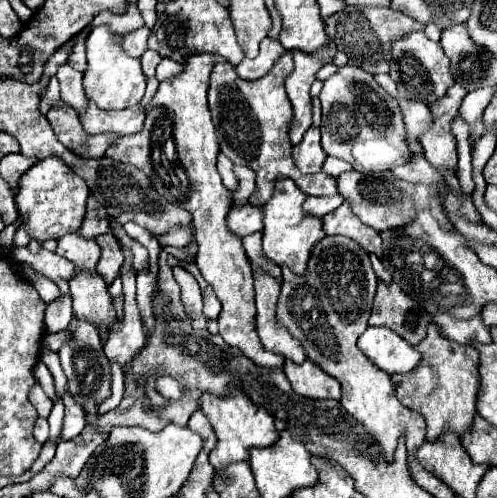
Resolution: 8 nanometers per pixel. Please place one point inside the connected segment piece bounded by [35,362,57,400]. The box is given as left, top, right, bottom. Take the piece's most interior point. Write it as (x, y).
(42, 374)

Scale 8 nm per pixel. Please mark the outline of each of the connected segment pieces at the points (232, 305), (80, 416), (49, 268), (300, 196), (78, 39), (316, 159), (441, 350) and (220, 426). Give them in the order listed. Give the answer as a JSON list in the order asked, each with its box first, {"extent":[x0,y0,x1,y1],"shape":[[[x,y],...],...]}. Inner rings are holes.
[{"extent":[109,54,285,368],"shape":[[[197,54],[189,58],[183,66],[183,74],[159,84],[157,94],[153,96],[153,110],[145,118],[145,126],[141,132],[133,136],[121,138],[113,150],[109,150],[109,158],[137,166],[143,170],[153,182],[155,190],[173,204],[179,204],[193,216],[195,240],[199,252],[195,256],[195,264],[199,266],[203,278],[213,286],[219,302],[221,314],[219,334],[229,346],[241,348],[243,354],[249,354],[261,366],[277,366],[281,368],[285,358],[273,352],[261,350],[261,342],[255,332],[255,290],[249,260],[245,258],[245,250],[241,246],[241,238],[235,236],[227,228],[227,214],[231,208],[231,192],[223,186],[221,176],[217,172],[217,156],[219,156],[219,140],[215,134],[215,126],[211,122],[211,112],[207,108],[207,84],[209,72],[223,58],[213,58],[213,54]],[[183,170],[187,176],[187,186],[183,186]]]},{"extent":[61,390,85,440],"shape":[[[69,390],[63,392],[63,404],[65,404],[65,424],[63,424],[65,430],[61,432],[61,440],[73,440],[85,428],[85,414]]]},{"extent":[13,248,75,294],"shape":[[[15,248],[13,250],[13,258],[17,262],[25,262],[31,268],[35,268],[39,274],[47,276],[49,280],[53,280],[63,294],[69,292],[69,274],[73,274],[75,266],[73,262],[69,262],[67,258],[61,258],[55,252],[49,252],[45,248],[41,248],[39,252],[31,252],[29,248]]]},{"extent":[263,178,325,276],"shape":[[[279,178],[277,190],[269,204],[263,206],[265,210],[265,230],[263,230],[263,254],[267,260],[275,262],[277,266],[287,266],[293,274],[303,276],[307,272],[307,262],[311,256],[313,246],[325,238],[321,230],[321,218],[305,218],[301,206],[307,194],[303,194],[293,180]]]},{"extent":[69,26,91,72],"shape":[[[87,26],[81,34],[77,34],[77,36],[75,36],[73,54],[71,54],[71,58],[69,58],[71,66],[77,66],[77,70],[81,70],[81,72],[87,68],[87,62],[85,62],[85,40],[87,40],[89,32],[91,32],[91,28]]]},{"extent":[293,126,327,174],"shape":[[[311,126],[311,128],[307,130],[307,134],[303,136],[301,144],[293,146],[293,158],[295,158],[297,168],[299,168],[303,174],[321,172],[327,154],[323,152],[321,142],[319,142],[319,128],[313,128],[313,126]]]},{"extent":[395,322,479,442],"shape":[[[431,322],[427,336],[417,346],[423,354],[423,362],[415,370],[405,374],[395,374],[395,392],[403,406],[419,412],[427,422],[427,440],[437,442],[445,428],[451,428],[455,436],[463,436],[473,426],[473,416],[477,414],[475,402],[479,396],[479,352],[473,346],[461,346],[449,342],[437,332]]]},{"extent":[201,394,279,470],"shape":[[[207,394],[205,402],[201,402],[201,410],[209,414],[209,422],[213,422],[213,430],[219,438],[215,450],[209,454],[209,462],[215,466],[215,470],[225,470],[233,462],[249,460],[251,448],[269,448],[279,440],[273,418],[259,406],[253,406],[245,394],[233,394],[233,398],[213,398]]]}]

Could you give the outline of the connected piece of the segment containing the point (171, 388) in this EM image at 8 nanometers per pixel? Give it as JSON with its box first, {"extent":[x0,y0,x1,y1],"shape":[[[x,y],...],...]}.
{"extent":[156,376,182,400],"shape":[[[161,376],[156,380],[156,389],[168,400],[178,400],[182,397],[177,381],[170,376]]]}

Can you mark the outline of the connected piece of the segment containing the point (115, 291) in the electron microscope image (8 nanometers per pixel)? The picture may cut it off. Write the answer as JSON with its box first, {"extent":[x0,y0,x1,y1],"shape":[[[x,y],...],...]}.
{"extent":[109,276,123,314],"shape":[[[117,276],[117,278],[113,280],[113,284],[109,286],[109,294],[111,294],[111,298],[113,298],[115,312],[121,314],[121,310],[123,310],[123,290],[121,290],[121,278],[119,278],[119,276]]]}

